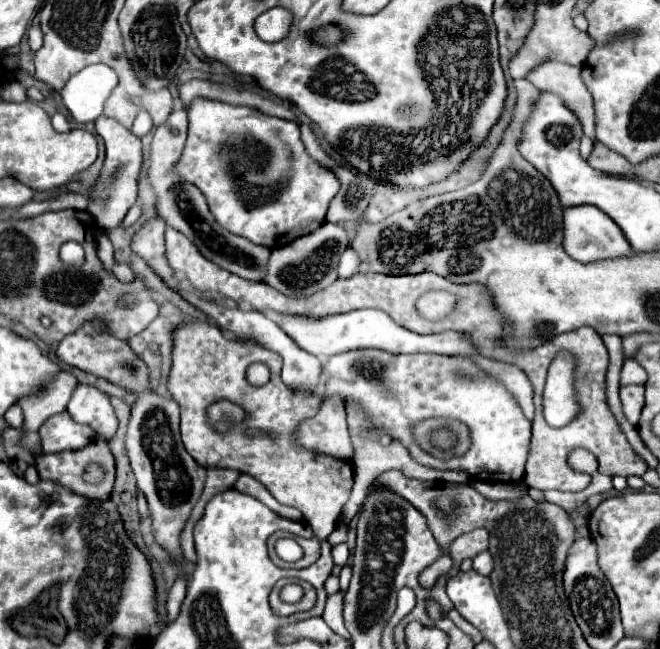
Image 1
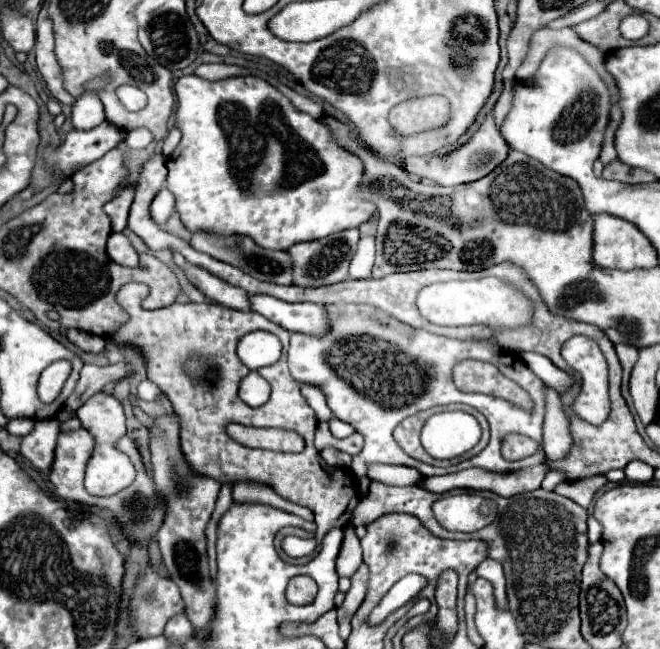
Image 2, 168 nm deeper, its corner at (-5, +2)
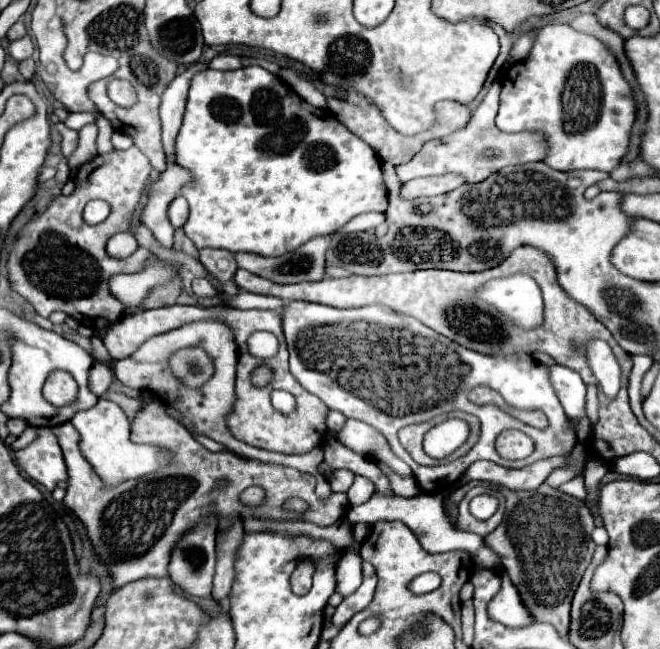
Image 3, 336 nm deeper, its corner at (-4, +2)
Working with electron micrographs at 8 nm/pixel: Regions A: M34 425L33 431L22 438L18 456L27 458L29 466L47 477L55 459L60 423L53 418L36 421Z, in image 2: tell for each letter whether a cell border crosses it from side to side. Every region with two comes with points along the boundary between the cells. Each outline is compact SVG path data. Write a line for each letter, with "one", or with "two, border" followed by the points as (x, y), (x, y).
A: one

